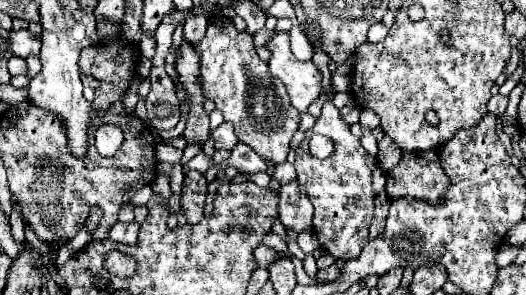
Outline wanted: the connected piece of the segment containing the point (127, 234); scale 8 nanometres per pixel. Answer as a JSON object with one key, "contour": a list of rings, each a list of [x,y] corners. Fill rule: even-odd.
{"contour":[[[117,222],[109,228],[109,238],[121,244],[135,244],[137,240],[137,232],[139,232],[139,224],[137,222]]]}

